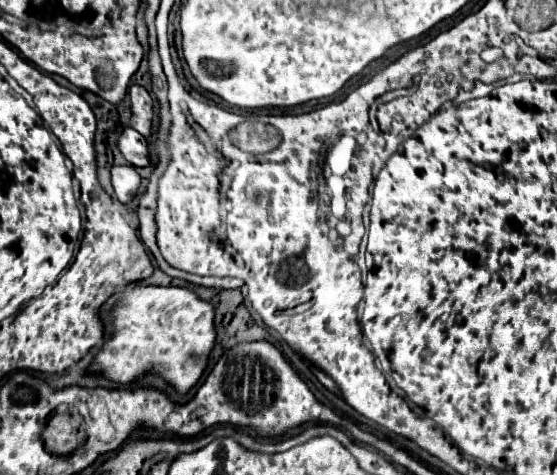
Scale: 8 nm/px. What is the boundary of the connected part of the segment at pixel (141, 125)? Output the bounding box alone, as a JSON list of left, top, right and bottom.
[130,85,154,137]

